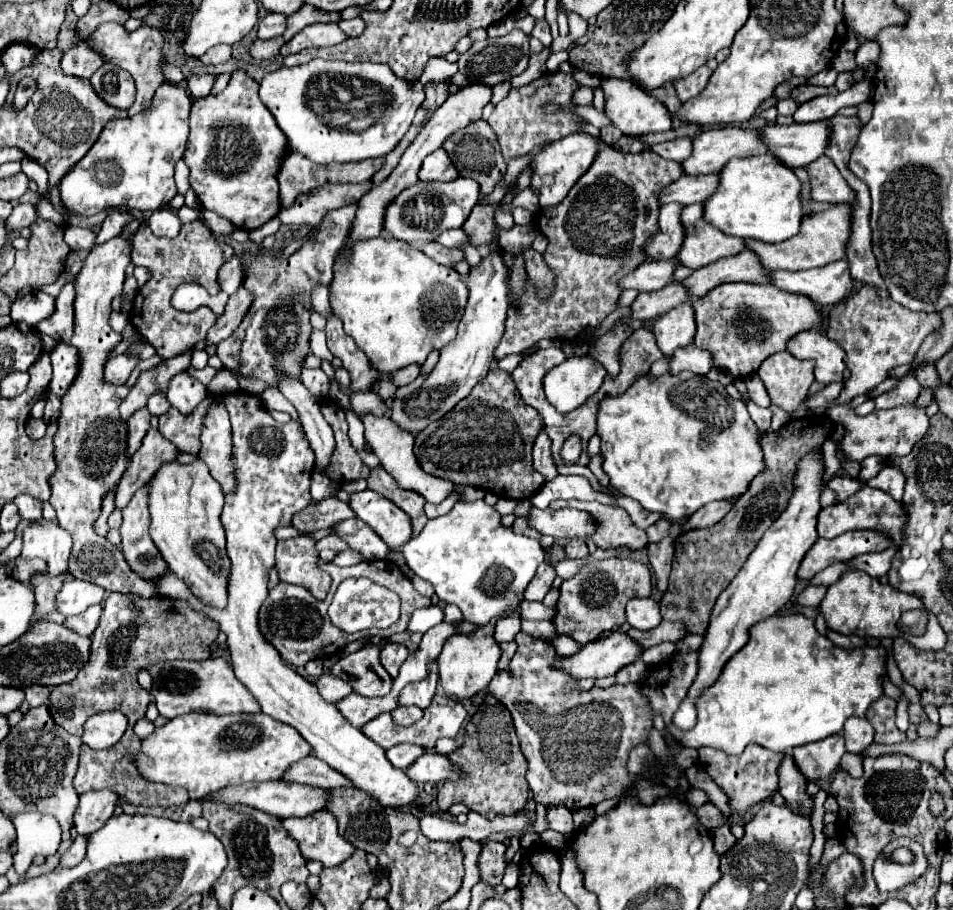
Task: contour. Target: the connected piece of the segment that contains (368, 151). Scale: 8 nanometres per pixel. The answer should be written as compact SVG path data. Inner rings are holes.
M315 58L309 64L295 68L279 68L261 80L261 100L283 130L289 150L301 152L315 164L357 162L389 154L411 126L411 120L425 100L421 82L407 82L397 78L387 64L375 62L329 62ZM315 104L323 114L315 114Z

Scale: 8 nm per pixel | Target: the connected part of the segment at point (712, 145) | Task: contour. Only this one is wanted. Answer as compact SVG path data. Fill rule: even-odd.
M711 128L711 130L701 130L695 136L693 152L687 160L681 162L681 166L687 176L717 174L731 158L749 158L749 156L757 156L757 154L765 154L765 152L767 152L767 146L761 142L759 132L741 130L741 128Z

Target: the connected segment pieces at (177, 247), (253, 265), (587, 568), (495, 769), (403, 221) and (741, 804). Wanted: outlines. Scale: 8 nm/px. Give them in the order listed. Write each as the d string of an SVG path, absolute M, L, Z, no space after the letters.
M199 220L191 224L181 226L181 234L177 238L157 238L147 226L141 226L133 238L133 264L135 266L147 266L153 272L153 278L139 290L133 306L133 314L129 320L141 334L141 338L151 344L157 354L165 360L175 358L177 354L185 354L193 350L193 346L201 340L205 340L207 330L215 324L217 316L207 308L199 306L193 312L181 312L171 306L171 296L175 288L183 282L197 282L201 284L209 294L219 292L217 284L217 272L221 264L225 264L235 250L223 240L215 238L211 230Z
M357 204L329 212L323 224L313 230L309 242L287 260L277 260L261 252L249 260L243 286L253 292L255 302L247 314L249 322L245 328L245 338L243 332L233 332L219 344L217 356L225 368L235 368L247 376L257 376L269 386L277 386L279 376L299 380L301 362L309 354L311 290L315 284L329 286L333 278L333 260L337 250L341 250L343 242L347 240L351 222L355 218L355 208Z
M621 556L587 562L573 578L561 584L561 598L555 606L555 618L553 618L555 632L567 634L579 644L597 640L603 632L627 622L625 606L631 598L643 598L649 594L651 594L651 574L645 564Z
M489 692L465 726L465 740L461 748L451 752L447 758L465 772L465 778L459 778L459 782L443 782L439 788L437 802L443 812L451 804L463 802L469 810L493 820L499 814L513 816L525 808L529 796L529 784L525 780L527 760L519 750L519 738L509 710Z
M455 178L451 182L433 182L433 188L419 188L417 190L405 190L395 198L385 214L385 226L383 230L389 232L393 238L419 244L419 242L433 242L437 234L441 234L447 228L461 228L467 216L471 214L473 206L479 200L479 184L471 178Z
M747 746L747 750L739 756L723 754L723 750L715 748L701 748L699 750L699 762L707 770L707 774L713 778L713 782L727 794L729 806L733 812L747 812L751 806L771 798L779 788L779 766L783 762L785 754L775 754L771 750L763 750L761 746Z

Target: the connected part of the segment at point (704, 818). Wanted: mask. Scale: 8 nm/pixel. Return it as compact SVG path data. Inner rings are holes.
M705 804L705 806L697 808L697 818L709 830L713 830L713 828L723 824L723 816L721 816L721 812L713 804Z

